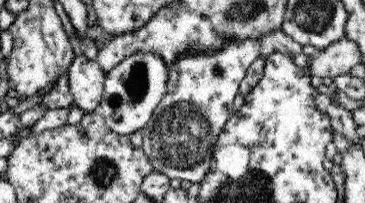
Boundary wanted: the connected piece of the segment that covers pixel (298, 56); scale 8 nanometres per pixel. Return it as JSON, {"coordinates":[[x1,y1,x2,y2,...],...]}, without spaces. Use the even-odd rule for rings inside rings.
{"coordinates":[[281,28,273,33,260,36,261,56,267,57,269,54,281,52,289,56,298,66,307,68,311,59,302,53,303,46,288,36]]}

